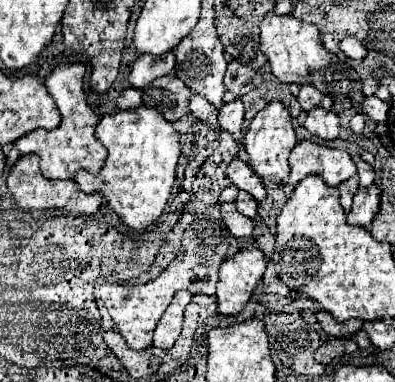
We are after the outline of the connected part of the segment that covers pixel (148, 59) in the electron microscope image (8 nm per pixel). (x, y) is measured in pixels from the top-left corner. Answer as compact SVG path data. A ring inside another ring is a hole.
M167 52L159 58L143 54L135 60L133 70L129 74L129 82L133 88L145 88L155 78L169 74L173 68L175 68L175 54L173 52Z

